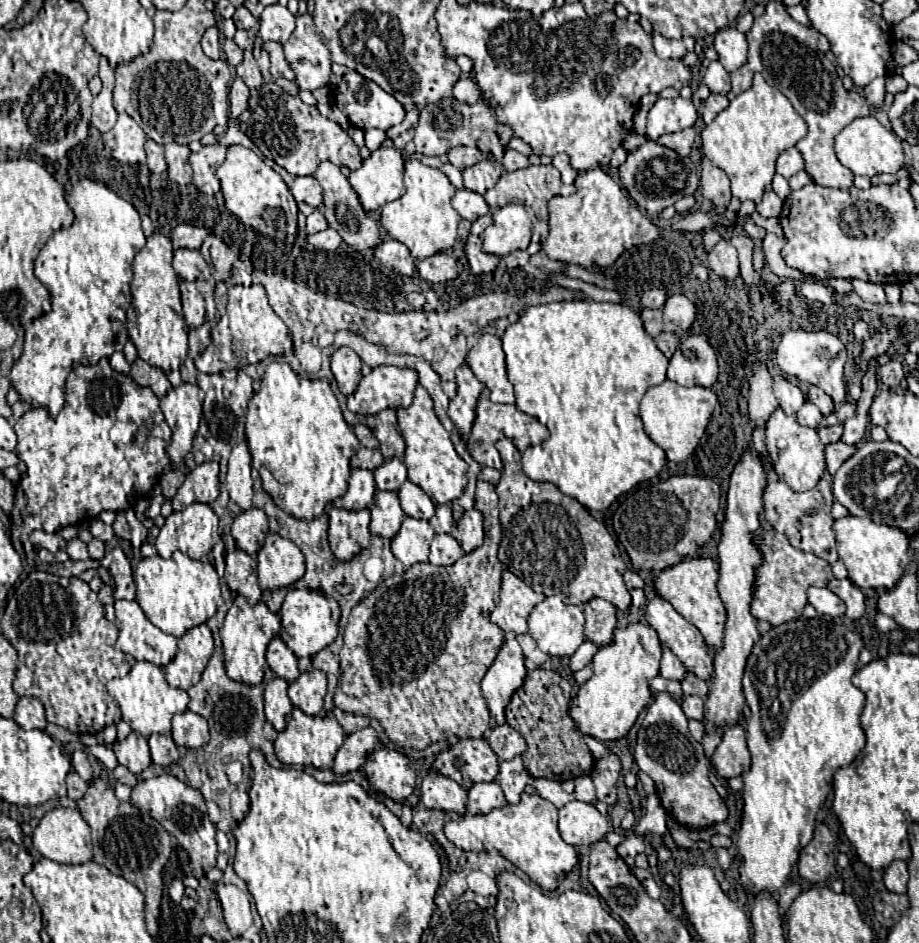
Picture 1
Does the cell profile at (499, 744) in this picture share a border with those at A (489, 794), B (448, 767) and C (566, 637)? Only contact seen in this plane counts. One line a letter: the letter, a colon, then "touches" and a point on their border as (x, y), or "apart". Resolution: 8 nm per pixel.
A: apart
B: touches (493, 750)
C: apart

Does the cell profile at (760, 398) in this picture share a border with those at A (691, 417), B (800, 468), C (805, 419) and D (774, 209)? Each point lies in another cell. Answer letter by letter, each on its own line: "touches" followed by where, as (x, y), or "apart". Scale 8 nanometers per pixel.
A: apart
B: touches (771, 413)
C: apart
D: apart

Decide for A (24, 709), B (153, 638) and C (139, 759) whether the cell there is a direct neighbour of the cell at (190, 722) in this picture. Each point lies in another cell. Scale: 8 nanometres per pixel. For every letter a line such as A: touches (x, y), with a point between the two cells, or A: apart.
A: apart
B: apart
C: apart

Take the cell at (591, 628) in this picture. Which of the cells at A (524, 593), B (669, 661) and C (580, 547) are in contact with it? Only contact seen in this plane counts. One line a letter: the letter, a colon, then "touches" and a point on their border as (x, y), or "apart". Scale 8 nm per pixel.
A: apart
B: apart
C: touches (603, 599)

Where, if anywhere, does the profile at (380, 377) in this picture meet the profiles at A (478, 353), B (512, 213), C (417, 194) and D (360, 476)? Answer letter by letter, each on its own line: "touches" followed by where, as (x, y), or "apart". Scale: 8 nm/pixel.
A: apart
B: apart
C: apart
D: apart

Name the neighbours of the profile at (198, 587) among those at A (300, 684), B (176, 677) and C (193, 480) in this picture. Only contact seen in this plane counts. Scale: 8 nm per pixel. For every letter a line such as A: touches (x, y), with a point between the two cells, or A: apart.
A: apart
B: touches (189, 629)
C: apart

